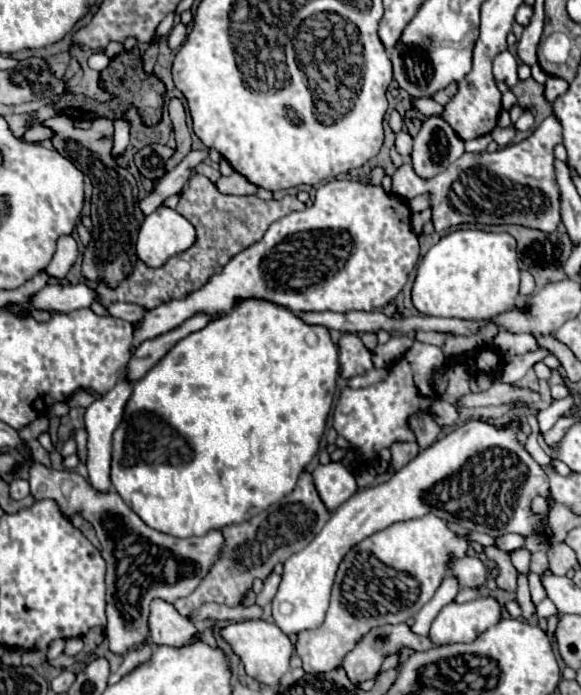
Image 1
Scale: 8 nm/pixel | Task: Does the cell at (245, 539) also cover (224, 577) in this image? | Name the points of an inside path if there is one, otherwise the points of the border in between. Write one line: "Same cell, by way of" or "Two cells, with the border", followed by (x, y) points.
Same cell, by way of (239, 558)

